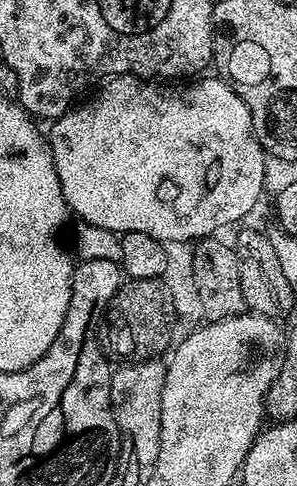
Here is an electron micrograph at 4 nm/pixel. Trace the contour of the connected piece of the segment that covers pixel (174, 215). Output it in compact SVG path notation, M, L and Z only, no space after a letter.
M111 76L97 89L99 92L91 100L83 99L77 106L65 112L59 120L53 121L51 128L54 129L48 132L48 143L67 209L73 215L75 212L79 221L92 226L100 226L104 230L112 230L119 234L124 232L148 234L171 245L182 244L185 240L197 242L203 238L213 237L217 233L214 232L217 228L226 228L229 224L244 219L257 206L258 199L262 196L262 187L266 184L268 153L262 149L262 143L256 138L246 103L235 94L225 79L217 79L202 80L199 84L188 85L187 88L173 88L170 85L173 83L151 82L141 76Z

